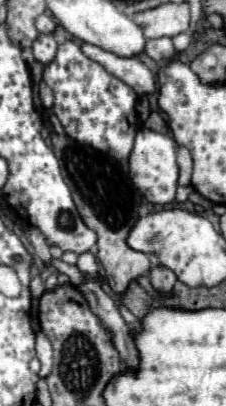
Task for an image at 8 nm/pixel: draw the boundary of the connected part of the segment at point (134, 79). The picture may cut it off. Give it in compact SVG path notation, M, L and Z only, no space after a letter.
M89 43L83 45L83 53L87 57L91 57L93 61L101 63L111 75L115 75L117 79L127 83L131 89L135 89L135 93L139 93L139 95L157 93L157 79L141 59L137 59L137 57L123 59L115 53L103 51L103 49L89 45Z

